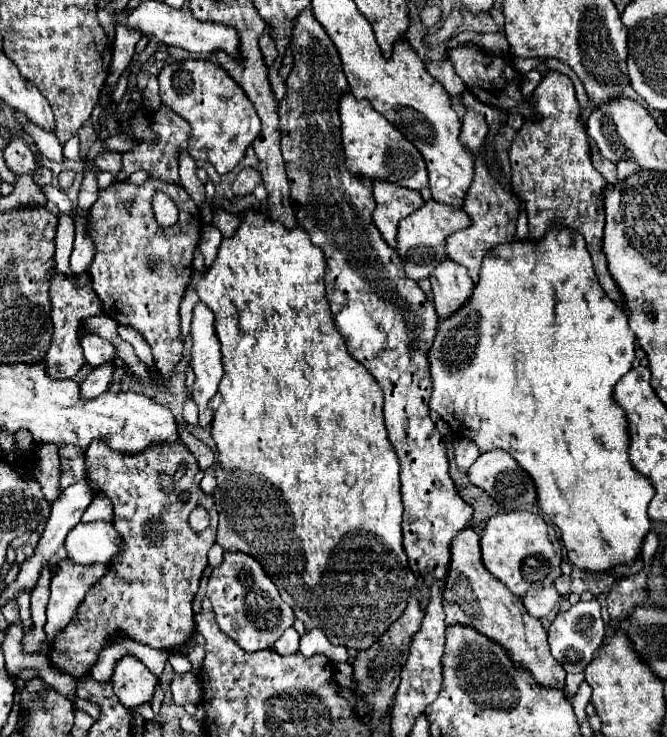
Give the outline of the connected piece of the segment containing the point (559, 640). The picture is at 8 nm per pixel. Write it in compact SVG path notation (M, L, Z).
M594 597L592 601L580 601L572 607L568 607L564 613L556 615L550 629L548 629L548 643L550 651L556 657L558 663L562 663L566 673L582 673L586 665L592 661L596 651L602 645L606 625L600 617L600 603Z

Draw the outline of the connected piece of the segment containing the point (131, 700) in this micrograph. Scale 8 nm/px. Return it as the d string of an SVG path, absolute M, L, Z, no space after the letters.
M132 655L122 657L116 663L112 675L114 693L120 699L120 703L124 703L128 709L150 701L156 681L156 675L150 673L150 669Z

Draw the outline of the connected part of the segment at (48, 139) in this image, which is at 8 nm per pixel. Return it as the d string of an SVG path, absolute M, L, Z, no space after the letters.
M16 113L16 119L20 121L22 129L24 129L26 133L32 135L32 139L36 141L36 145L38 145L38 149L40 149L40 153L42 153L44 157L48 157L48 159L52 159L52 161L58 161L58 163L64 161L62 145L60 145L60 141L56 139L56 135L46 133L46 131L42 131L40 127L32 125L32 123L22 115L22 113Z

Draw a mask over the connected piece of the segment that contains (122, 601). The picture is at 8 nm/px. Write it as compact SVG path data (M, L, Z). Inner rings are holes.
M92 441L84 457L90 487L106 495L114 505L114 527L122 535L126 549L112 559L108 573L86 593L70 625L50 645L50 663L76 679L90 671L98 651L108 645L106 639L118 631L138 643L170 653L176 653L190 639L194 631L192 599L208 565L206 553L216 543L218 525L212 495L202 493L192 483L200 469L186 445L163 443L138 455L128 455L110 449L104 441ZM180 465L186 467L186 473L176 481L174 493L166 495L160 489L158 471L174 475ZM184 491L190 491L188 501L180 499ZM198 499L210 513L210 525L202 533L194 533L188 525L188 515L198 505Z

